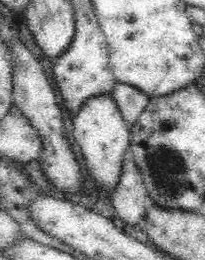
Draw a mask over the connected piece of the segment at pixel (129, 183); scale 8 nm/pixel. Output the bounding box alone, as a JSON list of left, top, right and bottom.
[111,150,148,227]

